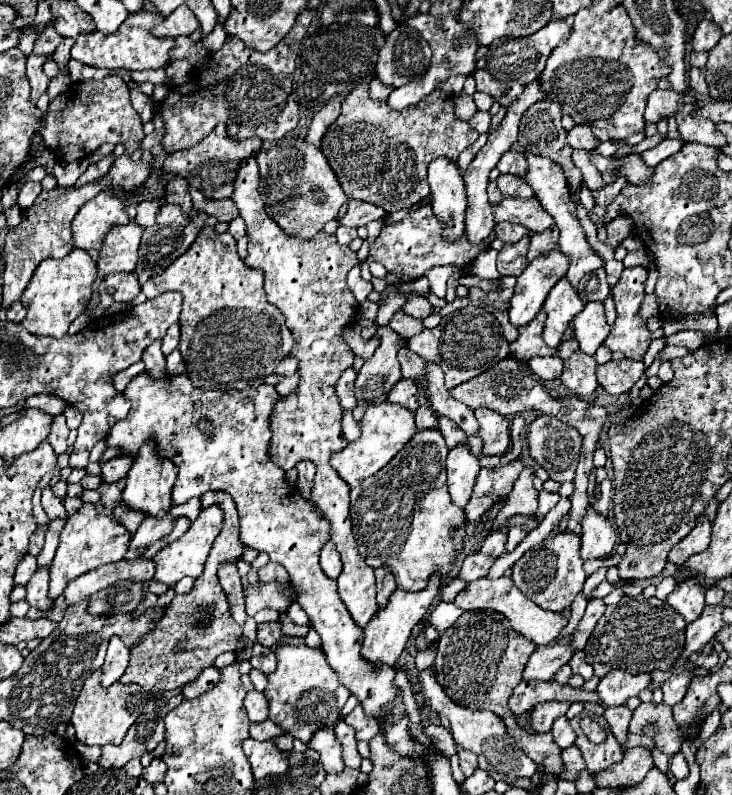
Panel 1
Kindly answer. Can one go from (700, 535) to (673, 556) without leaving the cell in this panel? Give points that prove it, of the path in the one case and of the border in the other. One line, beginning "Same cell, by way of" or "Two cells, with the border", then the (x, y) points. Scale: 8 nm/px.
Same cell, by way of (688, 547)

